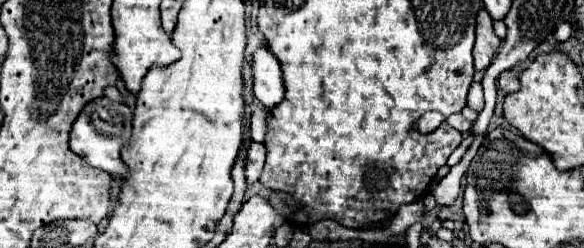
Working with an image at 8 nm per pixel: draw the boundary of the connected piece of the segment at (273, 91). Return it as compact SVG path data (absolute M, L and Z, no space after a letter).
M264 45L254 53L252 69L254 69L254 97L266 109L276 107L284 99L284 79L280 61Z

